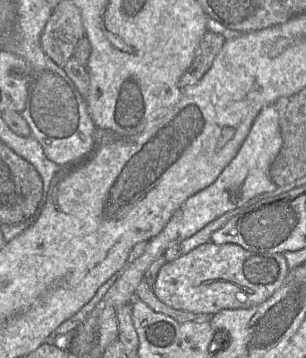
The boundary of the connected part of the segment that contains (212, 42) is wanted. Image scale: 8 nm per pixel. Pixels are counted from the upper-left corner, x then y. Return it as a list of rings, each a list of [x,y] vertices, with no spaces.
[[[211,31],[204,33],[194,60],[179,79],[181,89],[194,85],[201,80],[204,74],[210,69],[225,41],[226,39],[221,34]]]

